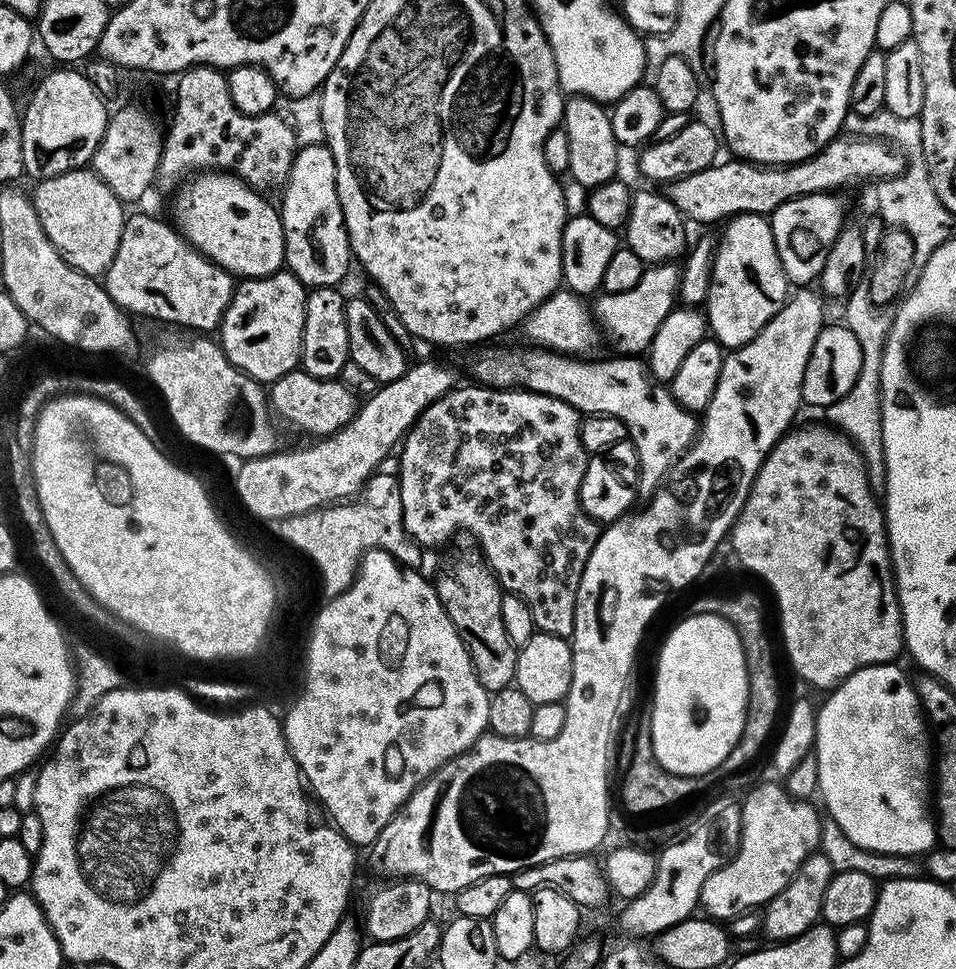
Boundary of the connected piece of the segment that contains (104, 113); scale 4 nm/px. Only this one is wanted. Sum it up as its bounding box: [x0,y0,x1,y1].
[20,66,110,182]

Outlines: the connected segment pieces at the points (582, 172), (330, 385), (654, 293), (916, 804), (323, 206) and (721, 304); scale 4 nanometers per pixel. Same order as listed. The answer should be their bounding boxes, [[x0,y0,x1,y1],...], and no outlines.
[[563,96,620,190],[268,368,360,438],[594,263,681,354],[814,662,938,857],[278,143,353,289],[706,212,790,350]]

